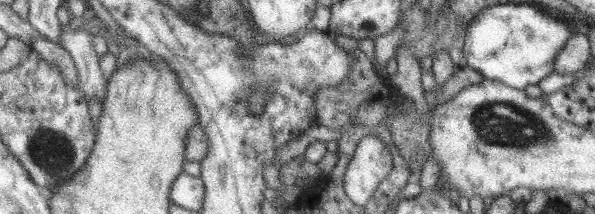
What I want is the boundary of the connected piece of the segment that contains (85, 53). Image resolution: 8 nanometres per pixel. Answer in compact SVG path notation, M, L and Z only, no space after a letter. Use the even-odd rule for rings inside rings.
M64 31L62 44L74 58L79 69L80 88L89 98L99 98L104 104L108 93L108 80L103 77L103 70L99 66L99 54L93 46L93 34L88 31Z

